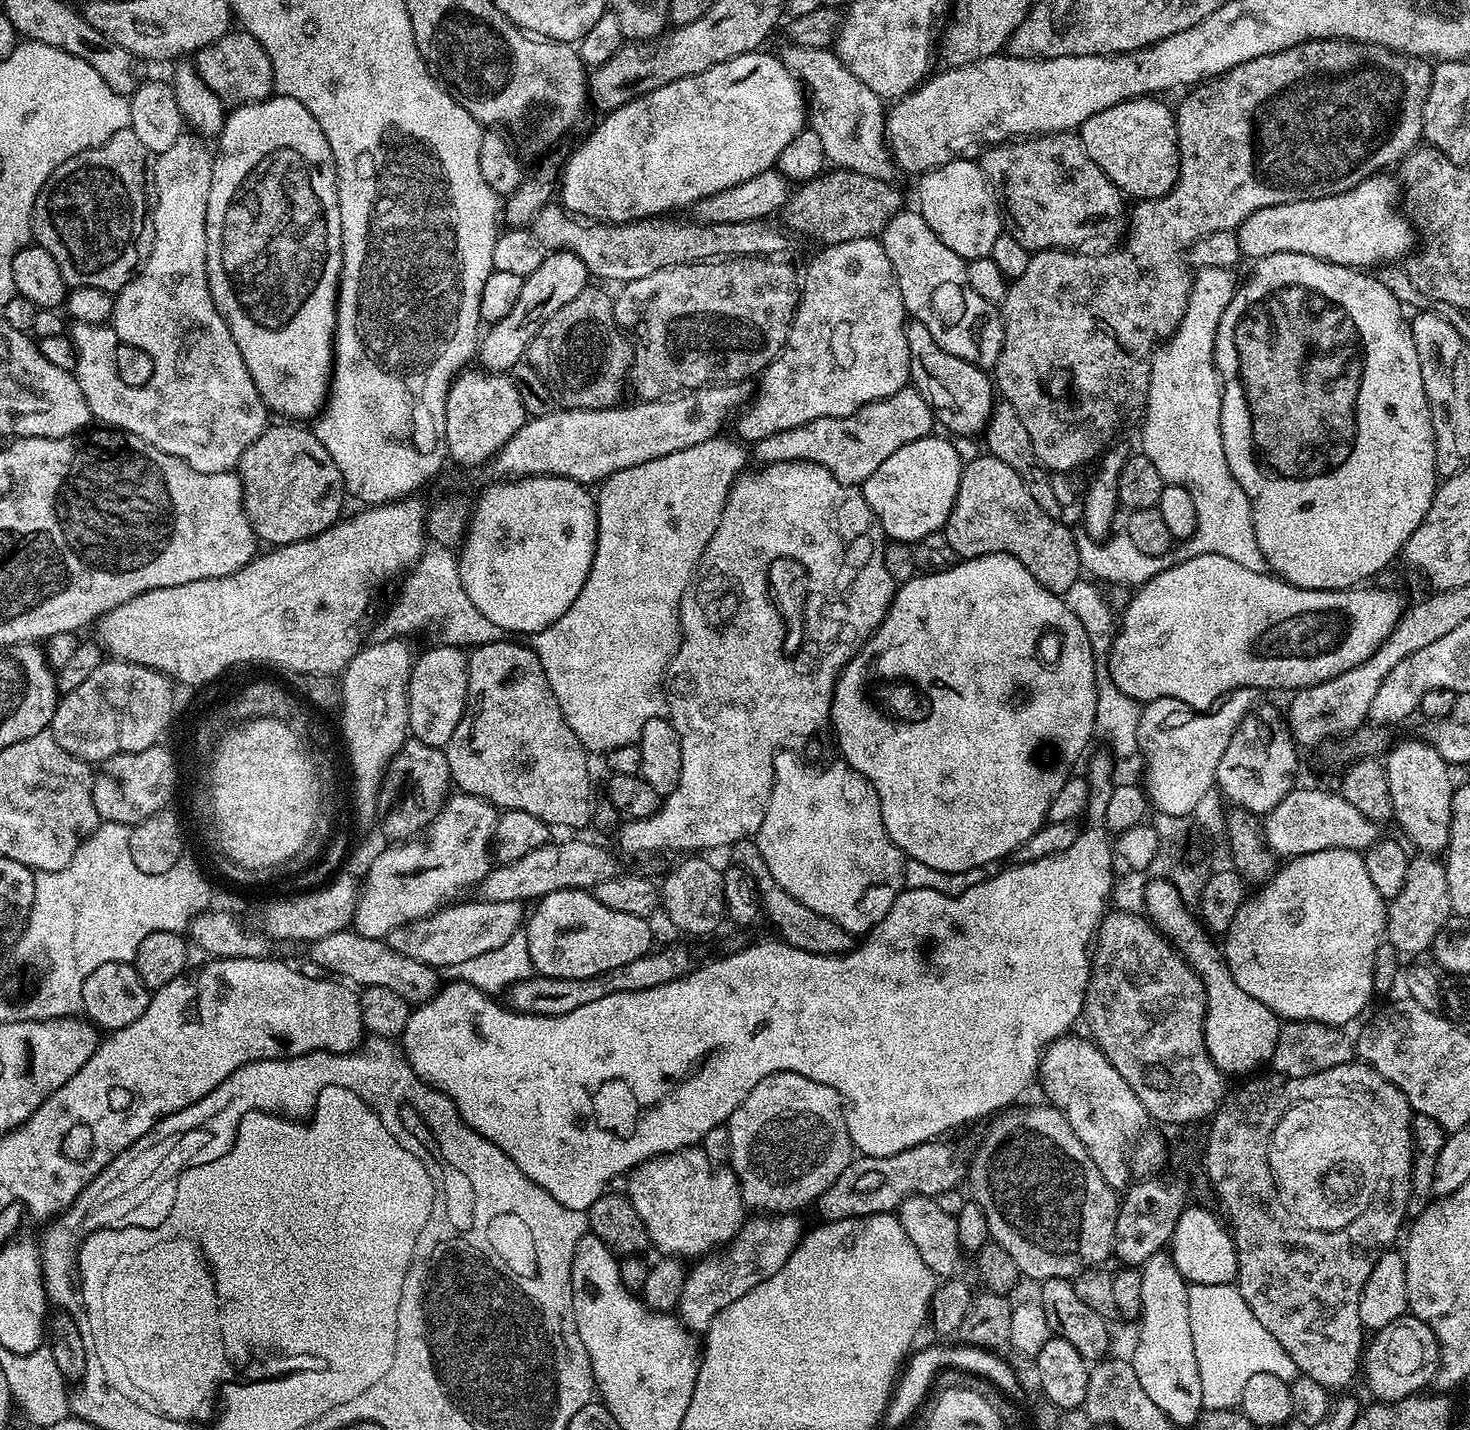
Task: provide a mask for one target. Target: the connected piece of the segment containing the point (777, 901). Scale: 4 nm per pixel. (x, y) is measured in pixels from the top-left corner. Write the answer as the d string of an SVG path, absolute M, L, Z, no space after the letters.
M755 839L739 840L736 844L731 845L731 852L733 858L736 859L733 861L739 867L745 868L756 880L760 891L760 907L763 915L766 920L768 916L769 922L776 927L776 932L780 935L777 937L783 943L794 946L798 950L806 950L810 954L822 954L823 956L838 956L852 951L854 947L853 933L840 928L838 922L834 922L822 914L814 914L814 910L802 906L802 902L790 898L790 894L786 894L786 890L782 890L782 886L778 886L774 874L770 874L766 862L758 850Z

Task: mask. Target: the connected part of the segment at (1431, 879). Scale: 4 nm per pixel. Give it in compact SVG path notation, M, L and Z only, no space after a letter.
M1416 854L1409 859L1405 885L1396 897L1390 900L1388 909L1387 943L1405 956L1427 953L1436 936L1453 915L1450 886L1446 882L1445 861L1432 854Z

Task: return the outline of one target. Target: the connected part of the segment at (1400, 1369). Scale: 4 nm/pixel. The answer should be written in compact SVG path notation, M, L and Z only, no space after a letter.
M1411 1314L1402 1315L1377 1331L1367 1343L1362 1360L1362 1374L1368 1378L1368 1388L1377 1401L1395 1401L1417 1395L1435 1381L1439 1368L1440 1343L1434 1330L1425 1328L1424 1323Z

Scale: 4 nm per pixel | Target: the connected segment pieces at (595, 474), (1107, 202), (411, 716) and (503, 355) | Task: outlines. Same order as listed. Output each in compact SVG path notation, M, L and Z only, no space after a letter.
M716 382L711 386L696 388L692 392L677 394L671 398L635 402L636 404L630 405L629 408L624 408L625 406L617 406L615 408L564 408L563 410L553 410L553 412L546 414L545 416L534 416L525 420L522 430L518 430L518 434L514 434L514 438L510 438L510 442L506 442L506 446L502 446L502 450L496 453L494 459L491 461L490 468L493 468L498 474L497 477L500 478L519 478L522 476L565 476L566 478L570 478L574 482L578 482L585 486L596 486L610 474L614 474L618 470L626 470L630 466L638 466L642 462L650 462L654 458L662 458L666 454L674 454L678 450L686 450L698 442L717 439L717 437L723 433L720 431L723 430L724 423L728 420L728 415L730 415L730 420L730 417L733 414L739 413L741 409L749 403L750 388L748 392L748 386L749 385L744 382Z
M1075 131L998 144L987 149L978 163L1002 197L1002 208L1016 240L1029 253L1049 248L1080 250L1083 244L1099 236L1119 241L1125 235L1126 208L1124 212L1122 193L1102 174L1090 154L1086 154L1086 146L1082 146Z
M443 642L437 644L437 648L428 648L421 656L419 653L412 667L412 678L408 683L408 727L411 735L426 742L426 746L447 749L468 704L468 658L463 647L452 647Z
M548 252L538 270L524 277L522 294L518 296L514 310L483 333L478 345L478 360L484 363L481 365L490 372L511 373L514 365L527 357L530 342L534 342L538 330L542 330L542 326L546 326L546 322L550 322L566 302L574 302L574 298L578 298L589 284L586 262L582 262L582 258L573 252Z

